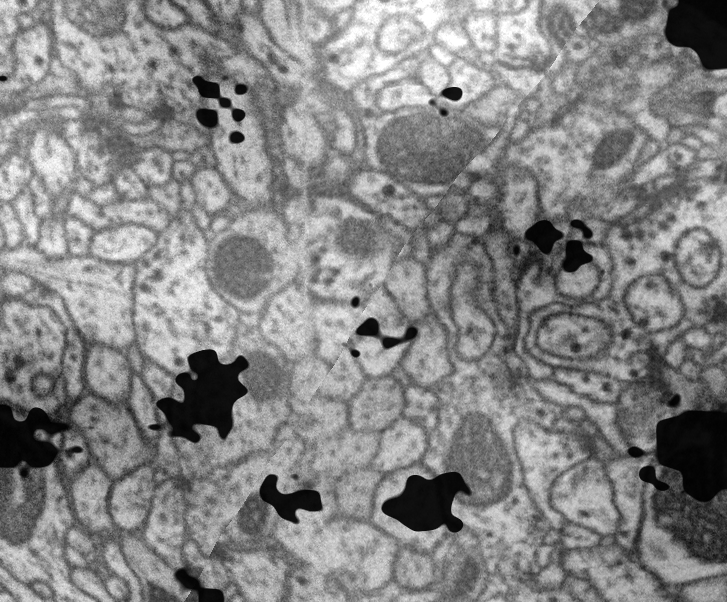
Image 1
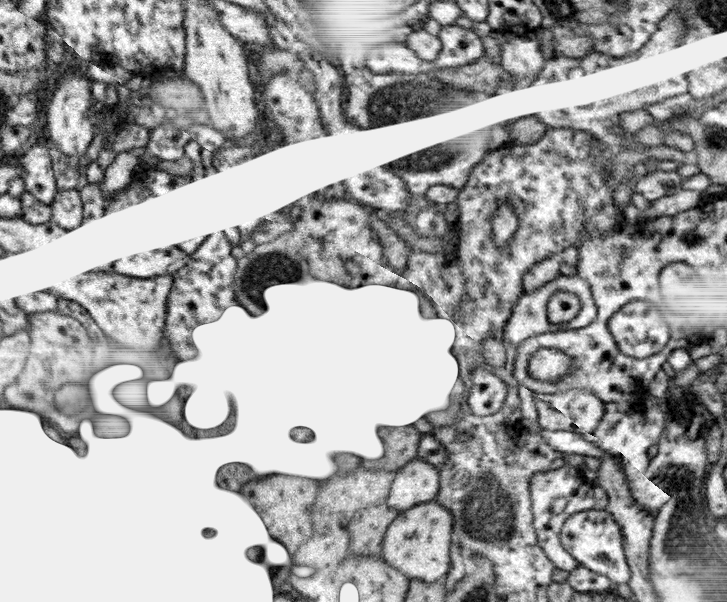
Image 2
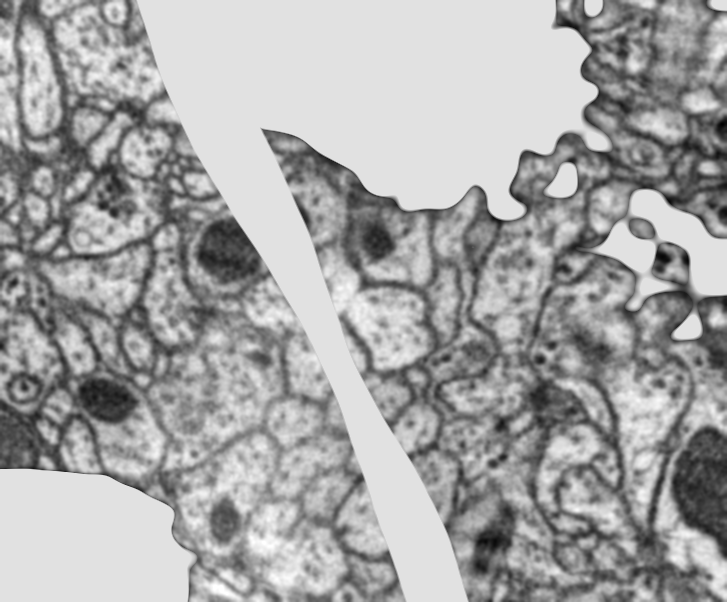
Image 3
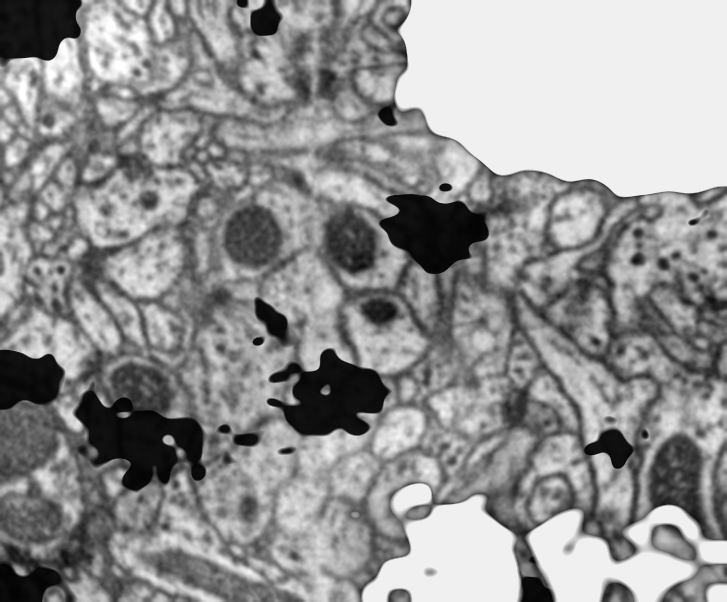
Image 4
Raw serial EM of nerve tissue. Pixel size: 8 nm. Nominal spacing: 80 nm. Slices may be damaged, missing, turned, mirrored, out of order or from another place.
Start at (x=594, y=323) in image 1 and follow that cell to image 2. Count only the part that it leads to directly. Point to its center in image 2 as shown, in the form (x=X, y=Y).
(x=548, y=364)

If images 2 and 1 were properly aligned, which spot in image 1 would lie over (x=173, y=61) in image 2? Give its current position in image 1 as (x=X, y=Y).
(x=185, y=104)

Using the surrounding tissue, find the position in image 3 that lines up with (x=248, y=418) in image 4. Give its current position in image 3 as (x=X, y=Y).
(x=228, y=426)

